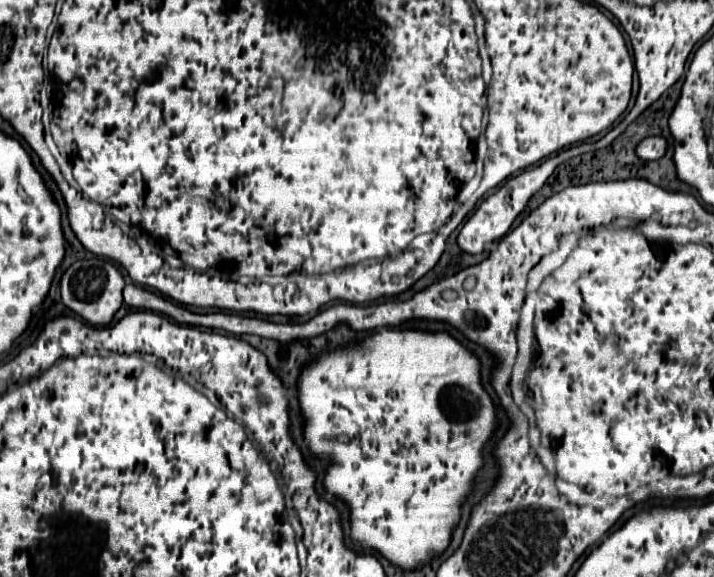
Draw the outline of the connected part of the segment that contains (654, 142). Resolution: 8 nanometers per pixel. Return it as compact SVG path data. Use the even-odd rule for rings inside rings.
M646 137L646 139L638 145L636 153L638 153L638 157L642 157L642 159L646 159L646 161L652 161L652 159L664 157L666 149L668 149L668 143L666 143L664 137Z

